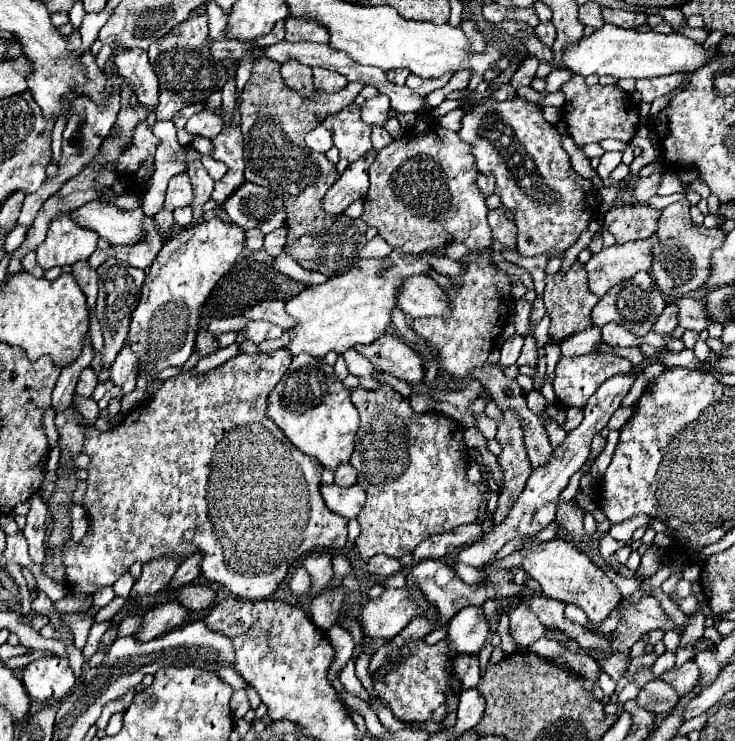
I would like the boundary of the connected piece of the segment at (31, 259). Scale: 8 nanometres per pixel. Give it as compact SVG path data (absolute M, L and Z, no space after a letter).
M29 252L25 258L23 258L23 270L27 270L29 274L33 274L33 276L43 276L45 272L41 270L41 266L37 264L37 260L35 260L35 252Z

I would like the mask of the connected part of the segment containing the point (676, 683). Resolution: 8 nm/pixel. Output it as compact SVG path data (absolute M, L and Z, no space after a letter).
M693 660L685 662L681 668L671 668L669 672L665 672L661 676L661 680L669 682L677 690L679 696L687 694L695 686L697 678L699 678L699 668L697 668L697 664Z

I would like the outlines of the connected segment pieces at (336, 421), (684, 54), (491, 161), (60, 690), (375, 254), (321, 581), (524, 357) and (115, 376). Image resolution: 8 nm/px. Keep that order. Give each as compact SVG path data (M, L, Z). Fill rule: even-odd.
M309 354L295 356L287 374L281 378L279 386L275 390L271 390L271 394L269 394L267 414L285 432L285 436L291 440L291 444L295 448L299 448L307 456L317 458L325 468L335 470L341 462L349 462L353 448L355 448L355 436L359 430L359 414L351 402L351 390L343 386L343 382L335 376L333 368L327 366L325 362L321 362Z
M605 24L591 36L583 36L577 44L563 48L561 62L575 74L589 76L613 76L613 78L653 78L675 72L693 72L703 66L715 50L705 52L701 44L685 38L683 34L659 34L659 32L637 32L625 30L613 24Z
M479 100L471 110L463 108L459 138L469 144L471 154L477 158L481 174L495 176L495 194L509 210L515 212L519 228L517 248L521 256L549 254L555 256L573 246L579 234L587 228L595 208L589 206L593 186L583 180L571 166L569 154L563 150L561 132L545 122L537 104L515 100ZM479 110L485 112L479 112Z
M43 656L25 666L23 686L37 702L61 702L75 684L75 674L67 658Z
M377 235L367 242L363 250L359 253L359 256L357 256L357 258L353 261L353 264L351 264L351 267L357 266L361 259L384 258L385 256L388 256L391 251L392 248L383 238Z
M309 552L303 560L303 566L313 578L313 594L321 592L323 586L333 578L331 552Z
M533 334L531 336L527 336L527 340L525 340L525 350L521 352L521 356L519 356L519 360L517 360L517 366L523 366L523 364L529 364L529 366L534 367L537 371L538 365L538 349L535 346L535 340L533 340Z
M125 344L111 366L111 380L115 382L115 386L121 386L121 392L127 394L135 388L137 372L139 372L137 354L131 350L131 346Z

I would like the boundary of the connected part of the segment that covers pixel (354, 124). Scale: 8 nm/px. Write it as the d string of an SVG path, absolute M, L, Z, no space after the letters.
M349 104L339 114L329 116L323 126L331 130L341 158L347 158L349 162L365 156L371 148L371 126L361 122L357 104Z

